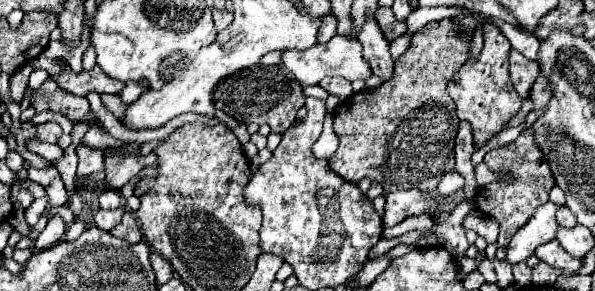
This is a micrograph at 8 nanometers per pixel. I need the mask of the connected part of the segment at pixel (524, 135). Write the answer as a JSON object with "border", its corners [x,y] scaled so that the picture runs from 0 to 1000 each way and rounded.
{"border":[[[894,443],[877,450],[871,464],[871,478],[864,478],[861,491],[820,519],[813,540],[813,560],[824,581],[834,581],[834,595],[861,595],[867,608],[861,629],[824,629],[824,636],[803,649],[800,684],[797,684],[797,711],[800,711],[803,739],[837,759],[837,773],[840,773],[837,856],[844,856],[844,849],[854,849],[864,801],[887,766],[887,753],[897,739],[897,725],[921,691],[921,663],[931,643],[931,608],[921,574],[921,553],[914,546],[914,526],[908,519],[908,505],[897,485]]]}

